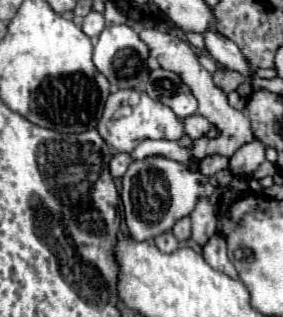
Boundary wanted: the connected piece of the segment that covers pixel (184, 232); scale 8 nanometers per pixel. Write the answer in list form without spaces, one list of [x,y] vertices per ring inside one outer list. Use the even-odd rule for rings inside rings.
[[[186,216],[186,218],[180,218],[180,220],[174,224],[172,232],[174,232],[174,236],[176,236],[180,242],[188,240],[188,238],[190,238],[190,218],[188,218],[188,216]]]

